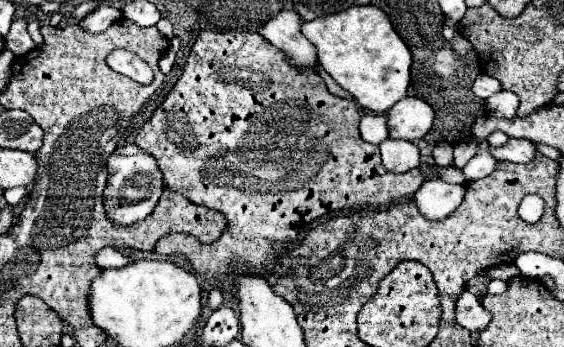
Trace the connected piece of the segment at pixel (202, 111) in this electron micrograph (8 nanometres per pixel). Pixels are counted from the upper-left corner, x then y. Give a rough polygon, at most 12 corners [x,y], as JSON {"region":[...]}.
{"region":[[201,30],[135,144],[229,220],[167,234],[261,274],[337,210],[423,184],[259,32]]}

